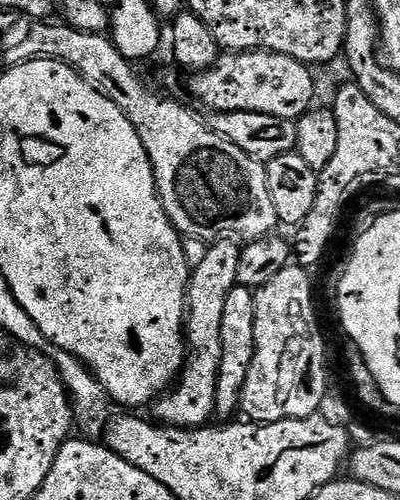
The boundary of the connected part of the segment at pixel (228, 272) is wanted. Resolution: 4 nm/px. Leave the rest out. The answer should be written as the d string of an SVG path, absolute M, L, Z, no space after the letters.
M220 238L208 247L205 262L194 265L187 284L185 339L188 357L177 383L154 401L154 419L168 428L201 428L212 423L217 402L217 378L221 370L221 318L229 290L238 285L237 266L243 249L235 238Z

